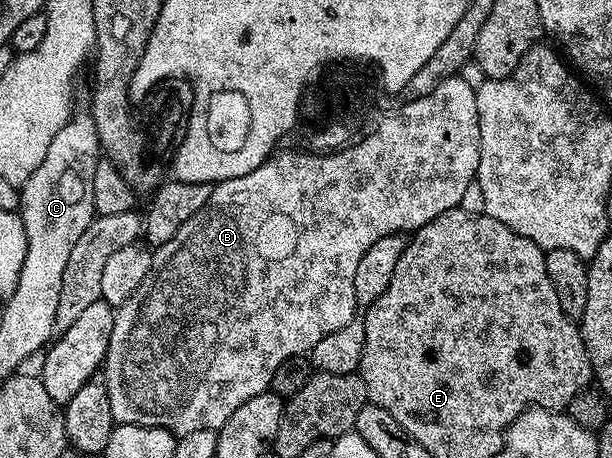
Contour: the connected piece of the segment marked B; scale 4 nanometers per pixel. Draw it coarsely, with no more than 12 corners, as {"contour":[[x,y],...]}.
{"contour":[[458,74],[211,188],[116,309],[114,425],[221,428],[460,205]]}

